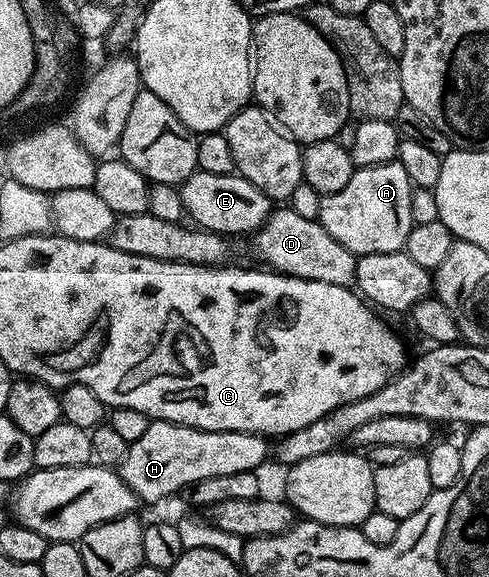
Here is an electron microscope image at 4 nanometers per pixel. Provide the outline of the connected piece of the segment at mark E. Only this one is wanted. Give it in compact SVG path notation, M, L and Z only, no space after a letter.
M196 170L179 187L186 218L205 231L216 231L228 237L250 236L271 216L273 201L257 185L238 173L222 175Z

